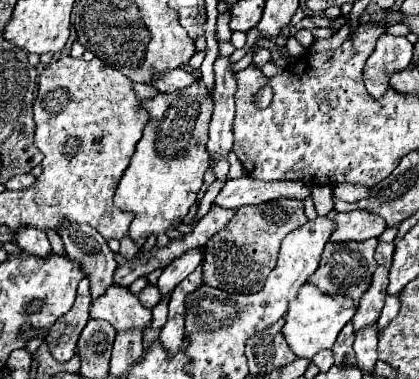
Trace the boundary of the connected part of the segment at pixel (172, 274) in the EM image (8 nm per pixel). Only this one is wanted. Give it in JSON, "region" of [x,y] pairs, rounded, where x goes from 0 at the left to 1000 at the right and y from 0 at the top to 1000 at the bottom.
{"region":[[[475,657],[442,668],[437,678],[427,678],[427,689],[413,689],[403,704],[389,710],[389,726],[375,741],[375,757],[384,768],[384,784],[399,784],[413,773],[413,763],[446,731],[446,720],[456,720],[456,710],[465,710],[465,699],[475,699]]]}

